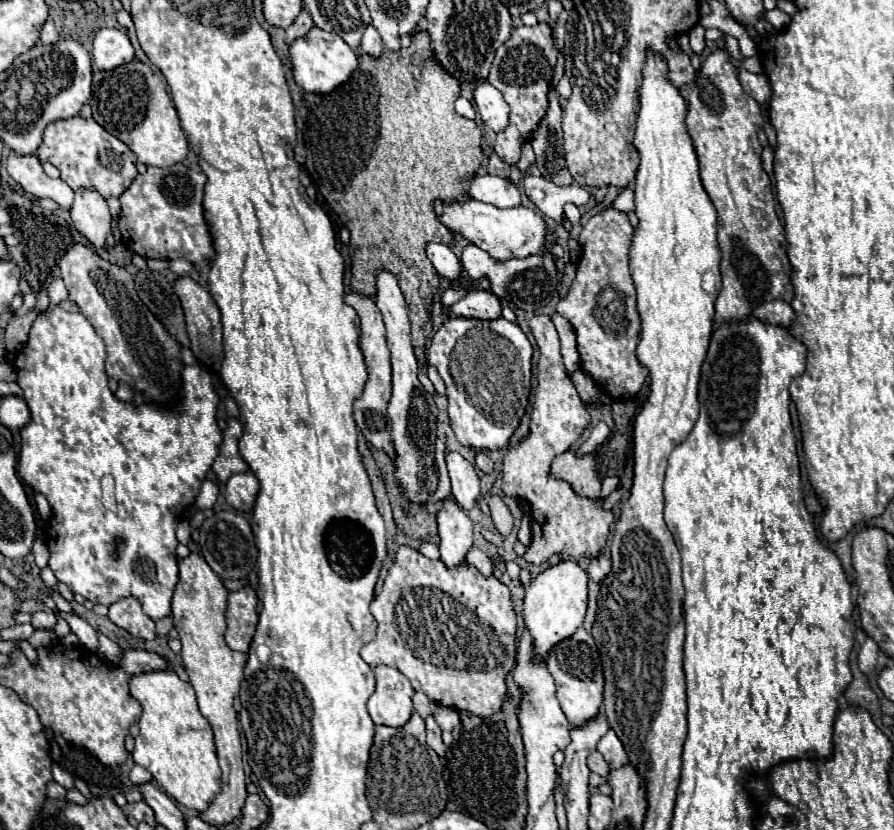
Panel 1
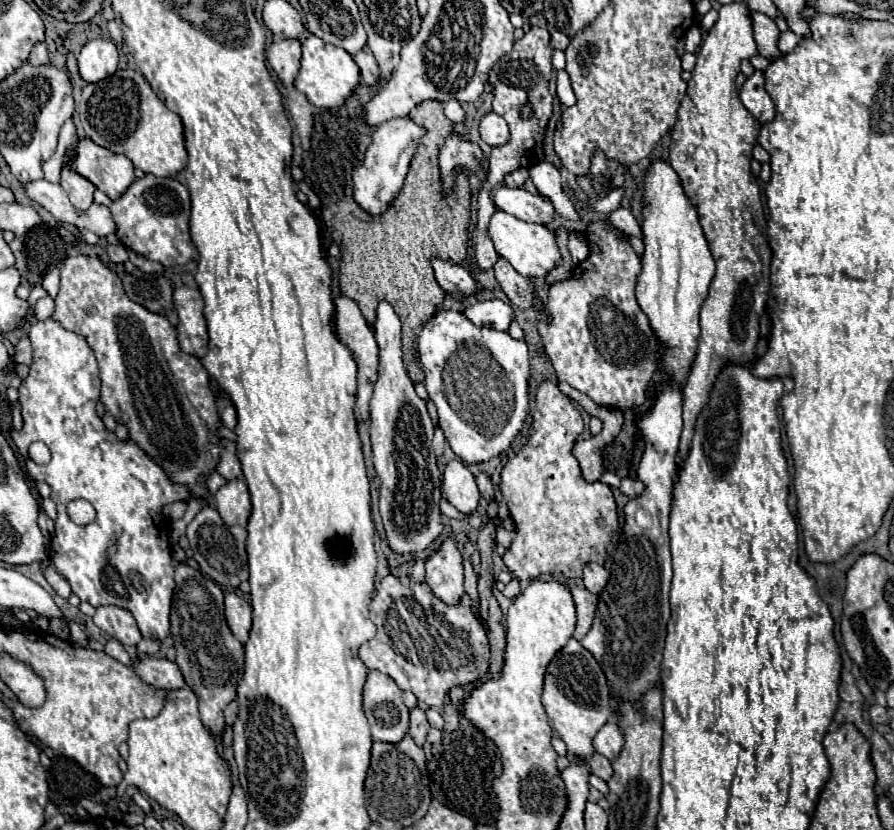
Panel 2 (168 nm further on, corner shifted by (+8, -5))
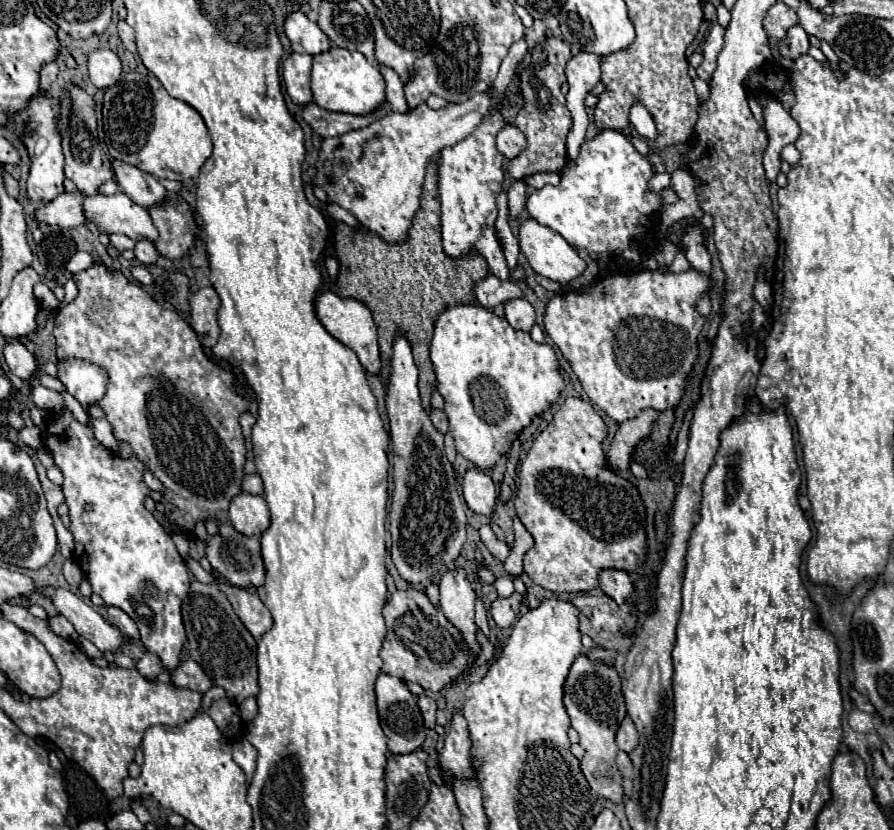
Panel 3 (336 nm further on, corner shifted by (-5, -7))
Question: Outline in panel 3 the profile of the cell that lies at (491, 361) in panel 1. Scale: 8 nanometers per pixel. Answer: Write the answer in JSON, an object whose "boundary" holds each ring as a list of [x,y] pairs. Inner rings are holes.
{"boundary":[[[478,304],[454,306],[440,314],[430,344],[430,358],[438,378],[438,392],[446,400],[444,412],[456,450],[480,470],[490,470],[500,456],[510,450],[512,440],[522,428],[526,428],[534,416],[546,412],[564,390],[564,376],[554,348],[550,344],[534,342],[528,332],[514,330],[506,318],[500,318]]]}

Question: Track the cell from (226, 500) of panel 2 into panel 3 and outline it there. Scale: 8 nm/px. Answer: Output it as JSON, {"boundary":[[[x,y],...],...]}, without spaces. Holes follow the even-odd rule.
{"boundary":[[[242,492],[232,500],[230,524],[244,536],[260,536],[270,526],[270,510],[262,496]]]}

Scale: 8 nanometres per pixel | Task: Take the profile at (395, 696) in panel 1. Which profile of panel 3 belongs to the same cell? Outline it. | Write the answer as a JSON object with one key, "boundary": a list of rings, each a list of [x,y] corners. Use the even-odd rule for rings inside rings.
{"boundary":[[[380,674],[376,680],[376,698],[378,698],[378,714],[384,734],[388,736],[388,750],[392,754],[410,754],[422,746],[426,740],[426,728],[422,722],[422,714],[416,706],[416,698],[408,690],[408,686],[390,674]]]}

